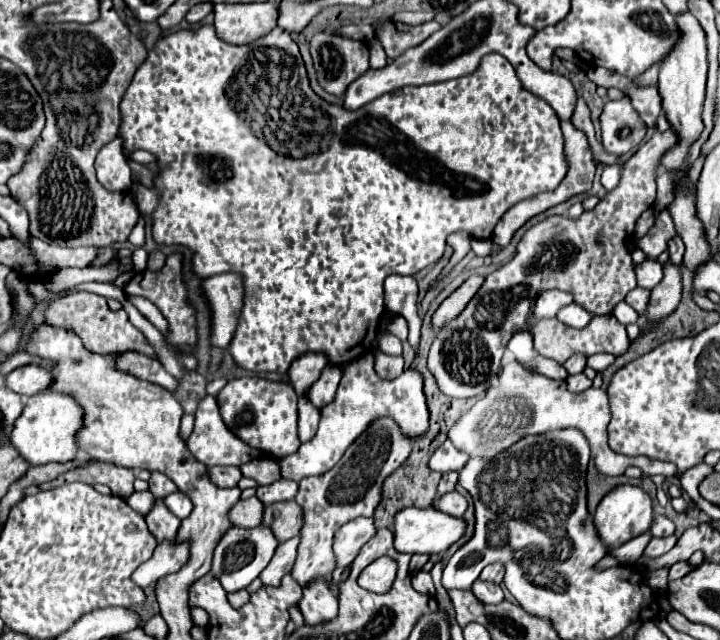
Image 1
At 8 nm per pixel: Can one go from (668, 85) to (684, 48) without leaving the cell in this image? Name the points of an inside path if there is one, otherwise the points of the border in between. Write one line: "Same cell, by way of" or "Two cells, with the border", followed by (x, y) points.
Same cell, by way of (679, 77)

